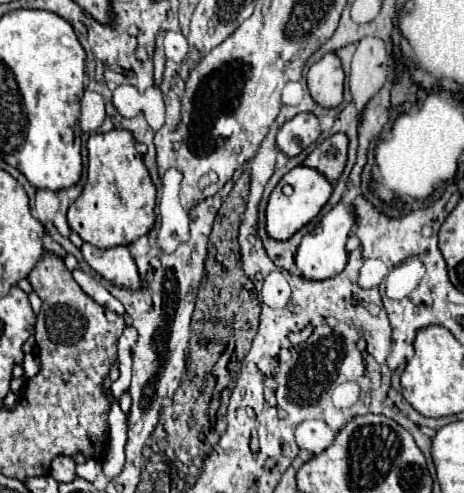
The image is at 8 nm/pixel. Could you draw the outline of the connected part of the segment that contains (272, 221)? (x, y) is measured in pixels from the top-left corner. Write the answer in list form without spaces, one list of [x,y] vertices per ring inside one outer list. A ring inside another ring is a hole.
[[[295,166],[293,170],[289,170],[281,182],[275,186],[275,190],[271,192],[269,204],[267,204],[267,230],[273,238],[277,240],[285,240],[291,238],[299,228],[303,228],[309,220],[313,220],[321,208],[325,206],[325,202],[329,200],[333,192],[333,184],[315,168],[309,166]],[[291,184],[293,186],[293,194],[283,194],[283,186]]]

